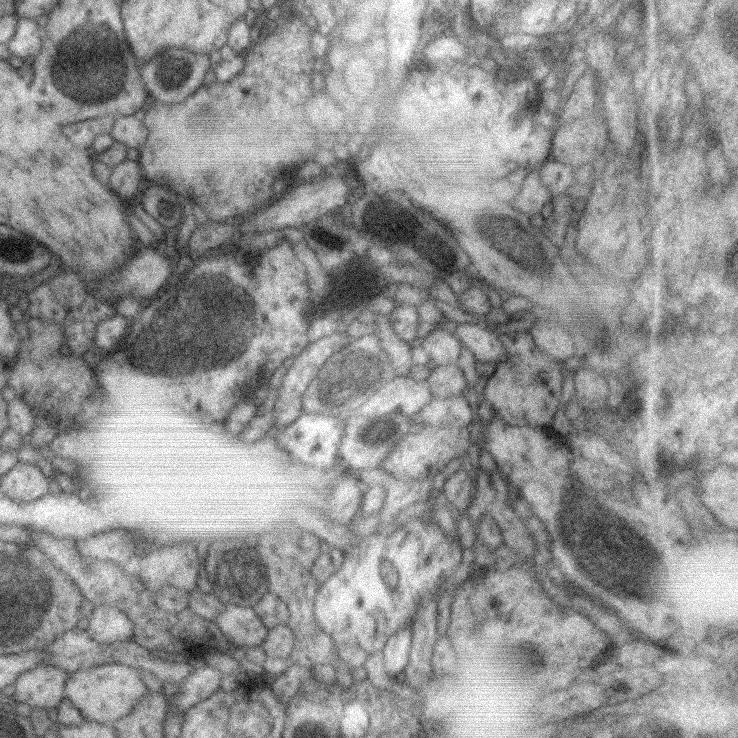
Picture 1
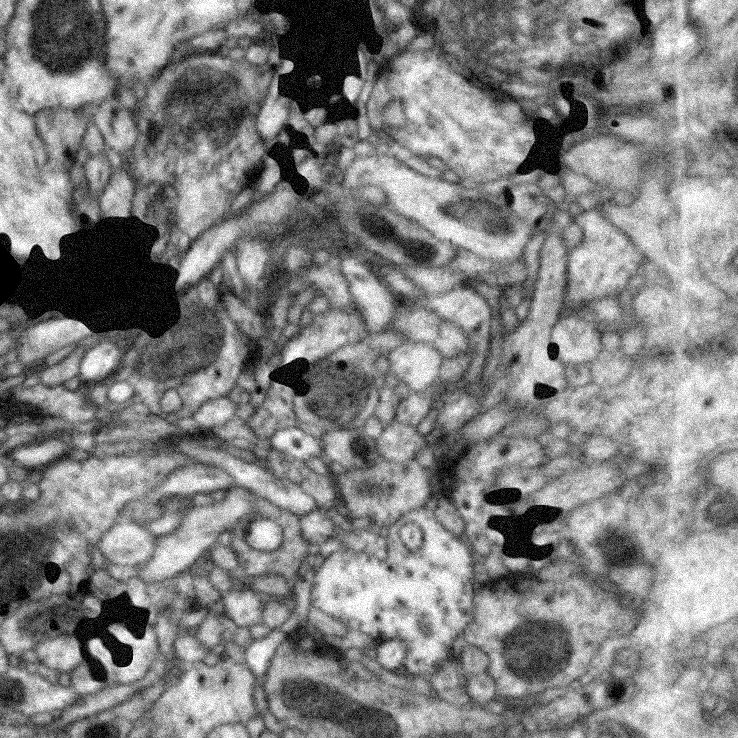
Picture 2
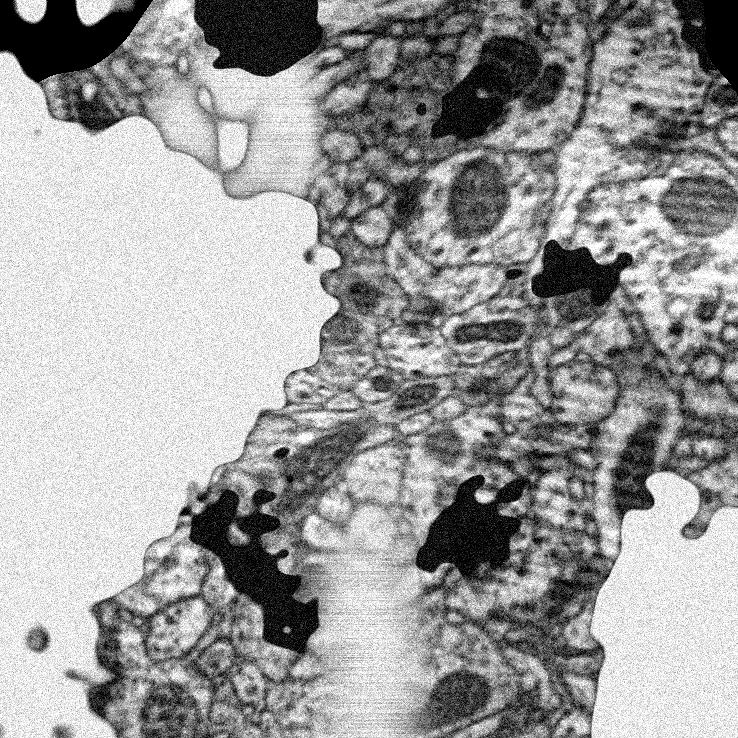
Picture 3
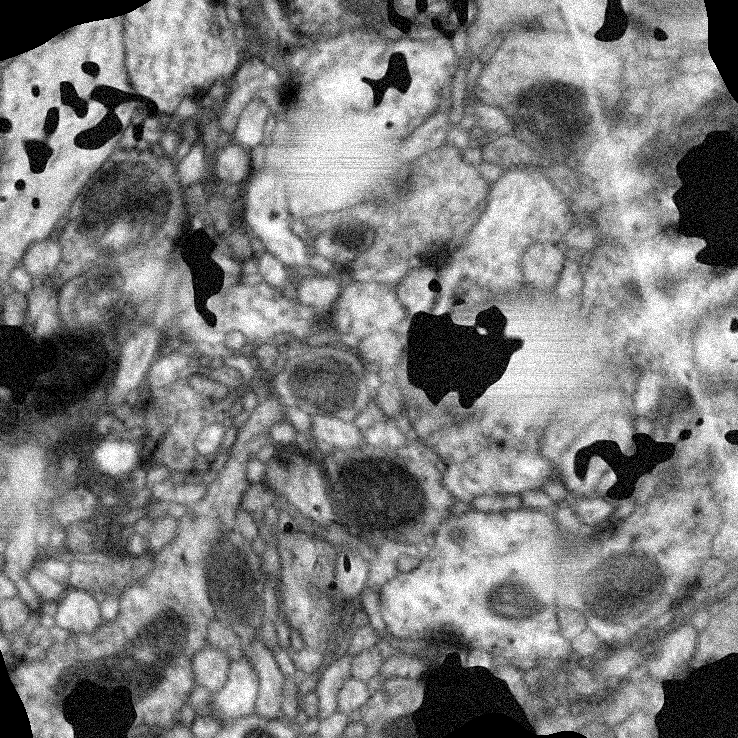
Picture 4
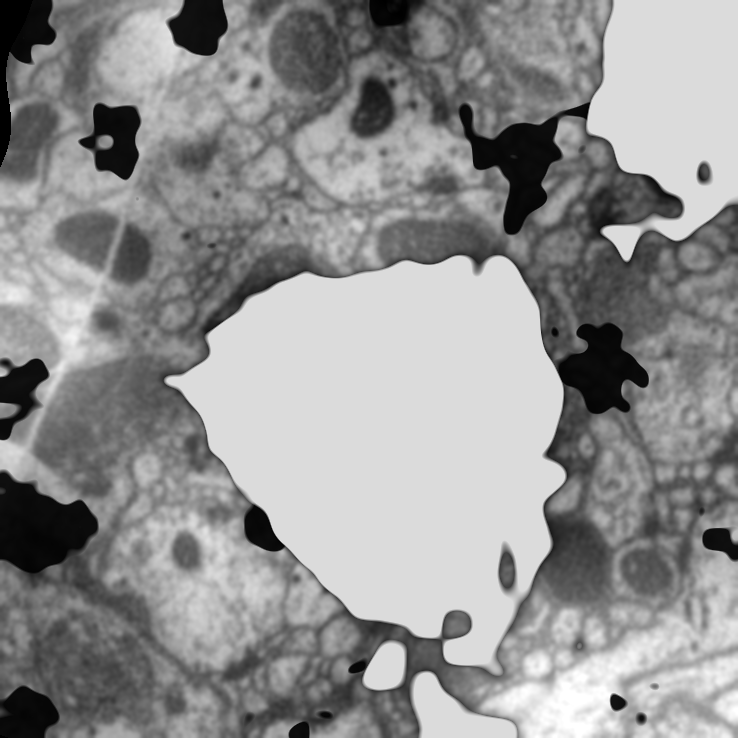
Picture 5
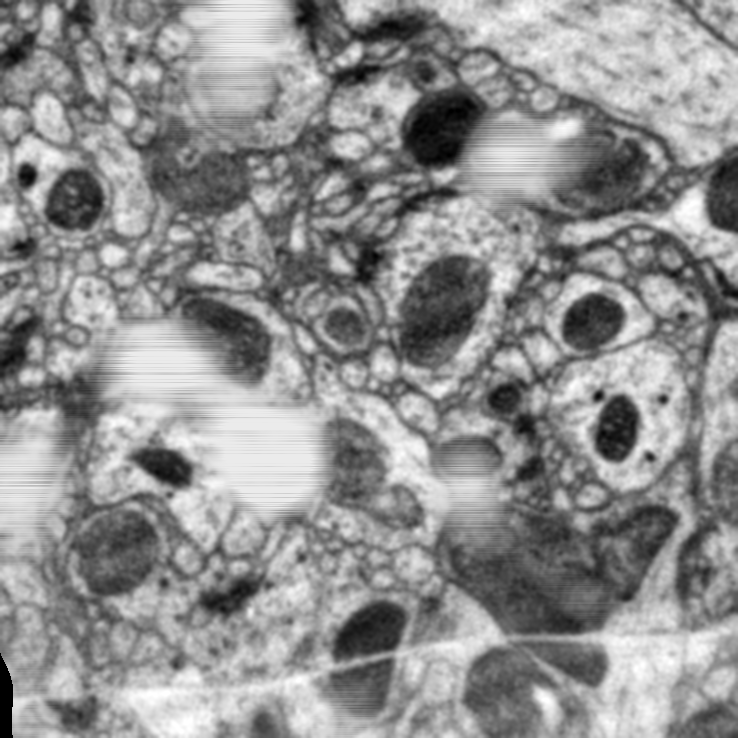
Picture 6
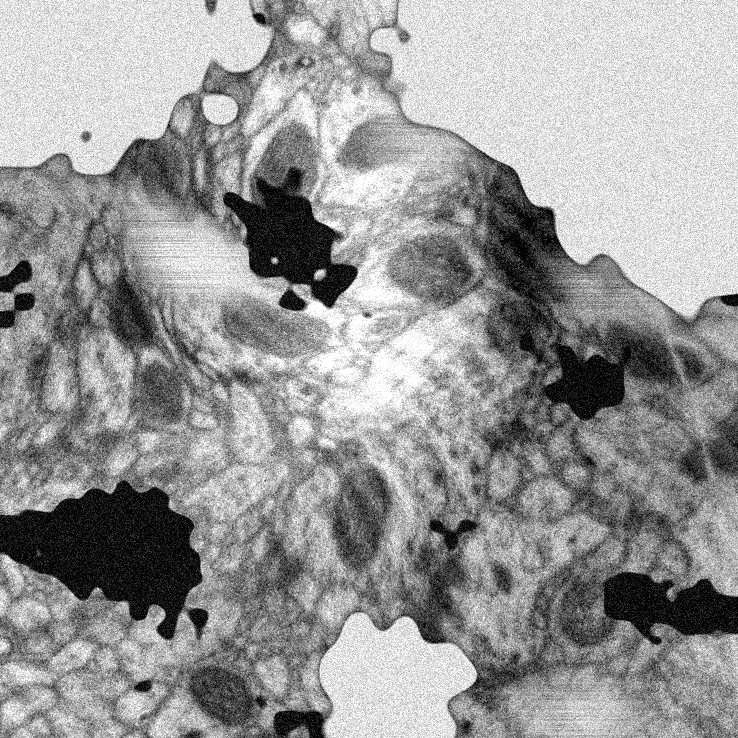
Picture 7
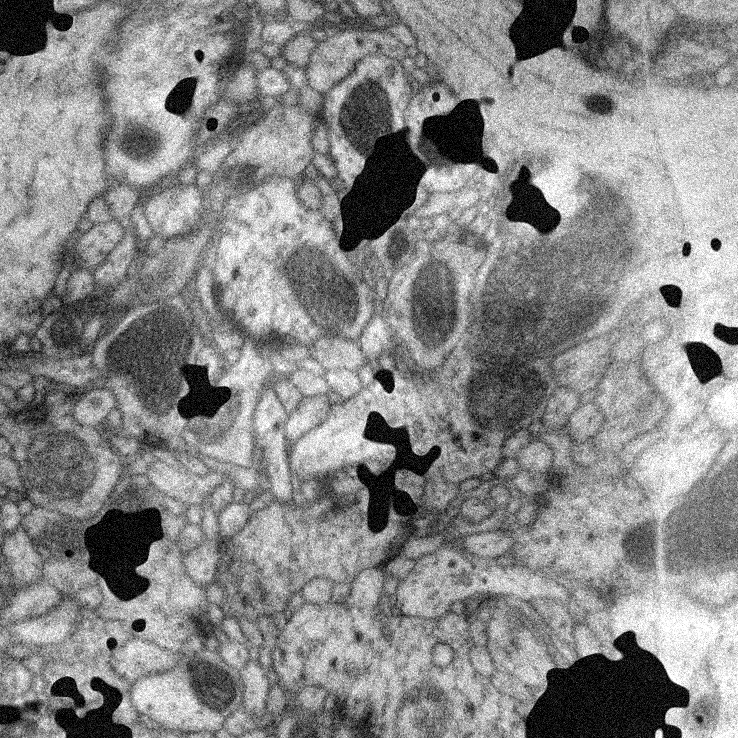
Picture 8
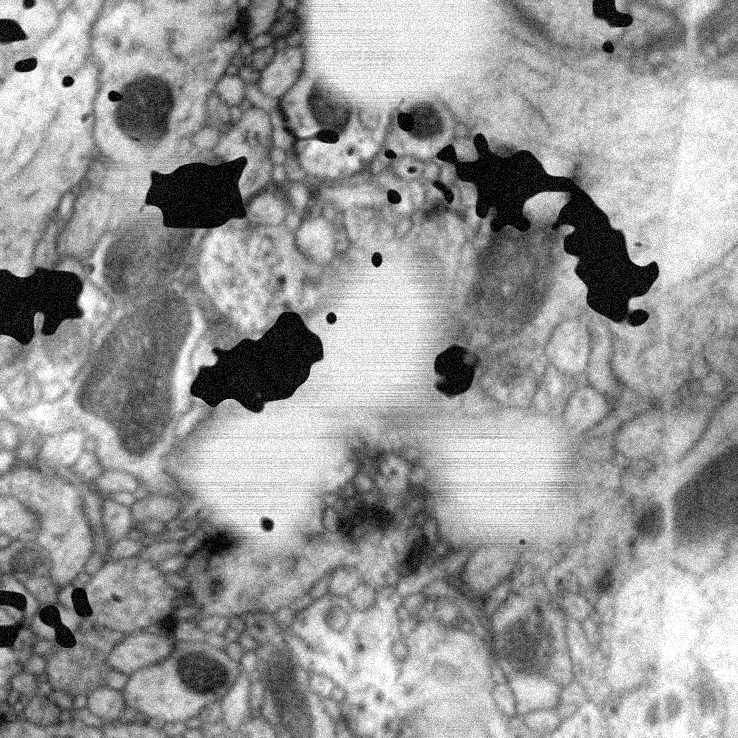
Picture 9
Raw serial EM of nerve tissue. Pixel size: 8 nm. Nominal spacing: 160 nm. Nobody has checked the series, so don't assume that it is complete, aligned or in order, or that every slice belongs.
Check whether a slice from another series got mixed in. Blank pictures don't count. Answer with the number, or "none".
3

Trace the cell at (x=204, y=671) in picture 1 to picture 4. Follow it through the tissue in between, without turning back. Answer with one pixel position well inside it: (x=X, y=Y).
(x=330, y=683)

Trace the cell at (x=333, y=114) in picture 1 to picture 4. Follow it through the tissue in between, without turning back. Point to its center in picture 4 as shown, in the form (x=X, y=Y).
(x=233, y=164)

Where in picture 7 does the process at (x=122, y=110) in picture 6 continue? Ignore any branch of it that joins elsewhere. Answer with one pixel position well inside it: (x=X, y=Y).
(x=71, y=658)

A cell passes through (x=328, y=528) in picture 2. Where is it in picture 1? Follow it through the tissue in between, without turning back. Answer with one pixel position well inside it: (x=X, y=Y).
(x=344, y=502)

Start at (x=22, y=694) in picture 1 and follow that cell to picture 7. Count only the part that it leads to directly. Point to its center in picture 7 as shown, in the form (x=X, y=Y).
(x=136, y=708)

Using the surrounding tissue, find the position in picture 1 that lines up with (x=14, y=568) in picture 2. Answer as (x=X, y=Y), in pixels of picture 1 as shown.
(x=28, y=598)

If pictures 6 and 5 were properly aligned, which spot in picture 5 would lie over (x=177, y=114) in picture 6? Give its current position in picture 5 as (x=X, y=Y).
(x=686, y=308)

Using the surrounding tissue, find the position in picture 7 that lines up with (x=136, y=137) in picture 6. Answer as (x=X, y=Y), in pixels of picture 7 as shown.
(x=131, y=628)

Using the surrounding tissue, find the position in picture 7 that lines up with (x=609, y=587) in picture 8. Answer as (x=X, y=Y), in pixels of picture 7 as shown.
(x=667, y=512)

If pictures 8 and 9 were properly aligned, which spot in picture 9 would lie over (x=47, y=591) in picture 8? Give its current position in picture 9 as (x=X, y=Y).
(x=34, y=604)

